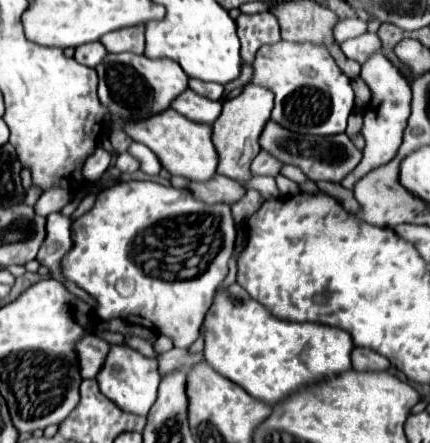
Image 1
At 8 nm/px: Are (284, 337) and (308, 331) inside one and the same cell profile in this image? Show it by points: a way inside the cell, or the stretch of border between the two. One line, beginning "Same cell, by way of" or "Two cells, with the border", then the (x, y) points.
Same cell, by way of (288, 333)

